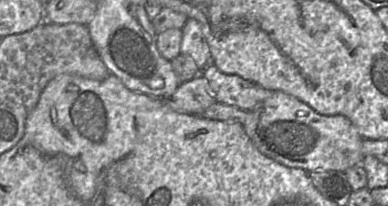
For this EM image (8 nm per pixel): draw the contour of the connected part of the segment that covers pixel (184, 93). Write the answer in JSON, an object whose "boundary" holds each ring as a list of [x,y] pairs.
{"boundary":[[[200,74],[193,79],[181,83],[175,92],[162,97],[164,103],[178,113],[200,115],[214,104],[214,98],[208,81]]]}

